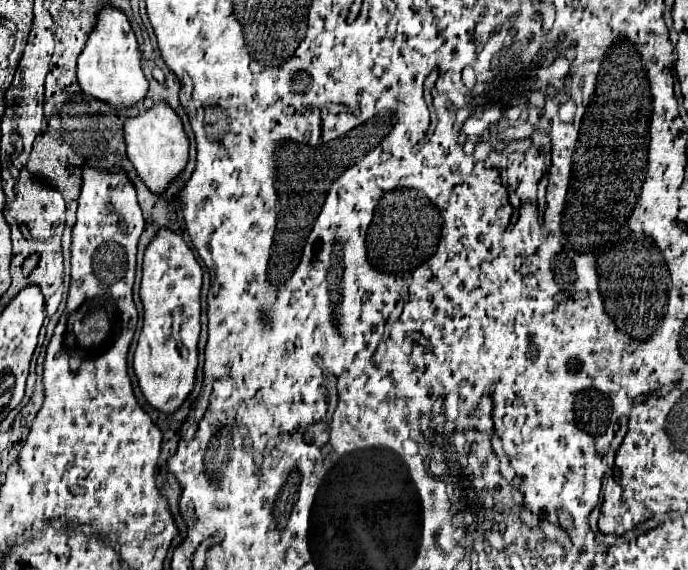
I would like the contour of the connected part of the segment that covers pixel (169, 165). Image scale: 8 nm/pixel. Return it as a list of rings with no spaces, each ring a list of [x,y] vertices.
[[[160,102],[150,110],[138,114],[136,118],[128,118],[124,126],[124,138],[128,146],[128,158],[134,170],[138,172],[140,180],[148,186],[148,190],[152,190],[154,194],[162,196],[168,190],[168,186],[186,170],[190,142],[184,134],[182,120],[168,104]]]

